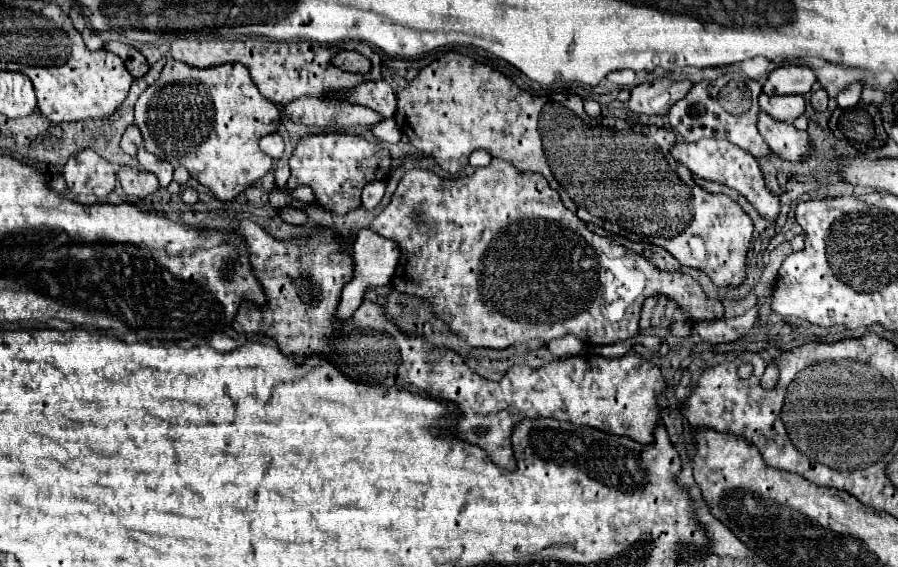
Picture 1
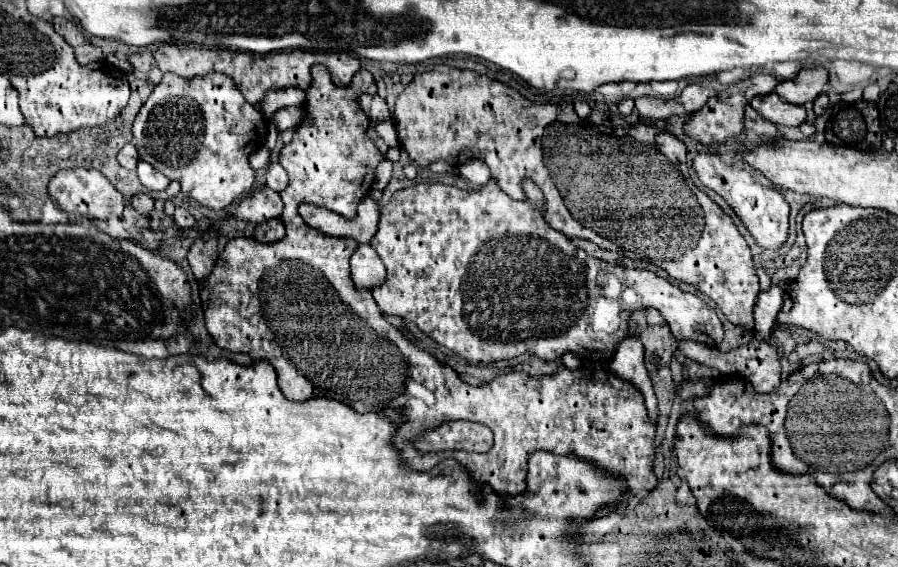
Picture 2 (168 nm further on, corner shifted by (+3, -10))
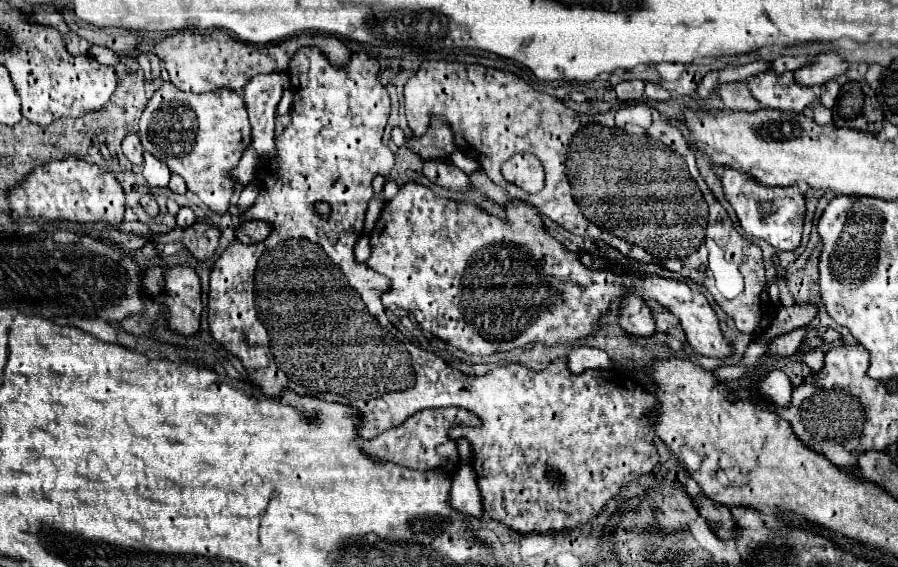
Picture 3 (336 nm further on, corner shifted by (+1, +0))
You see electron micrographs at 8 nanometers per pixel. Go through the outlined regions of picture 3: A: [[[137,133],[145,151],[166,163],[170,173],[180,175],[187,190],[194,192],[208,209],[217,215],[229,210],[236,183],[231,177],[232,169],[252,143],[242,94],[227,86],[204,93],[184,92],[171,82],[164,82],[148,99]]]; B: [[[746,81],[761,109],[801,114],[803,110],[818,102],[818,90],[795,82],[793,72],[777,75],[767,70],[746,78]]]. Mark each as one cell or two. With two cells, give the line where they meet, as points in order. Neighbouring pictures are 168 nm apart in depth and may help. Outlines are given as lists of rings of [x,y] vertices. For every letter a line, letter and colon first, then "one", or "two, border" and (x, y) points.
A: one
B: one

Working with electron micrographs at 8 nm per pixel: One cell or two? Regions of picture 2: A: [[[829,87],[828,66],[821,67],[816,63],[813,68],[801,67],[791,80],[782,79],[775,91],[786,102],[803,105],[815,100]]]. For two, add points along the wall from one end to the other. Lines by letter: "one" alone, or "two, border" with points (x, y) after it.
A: one

